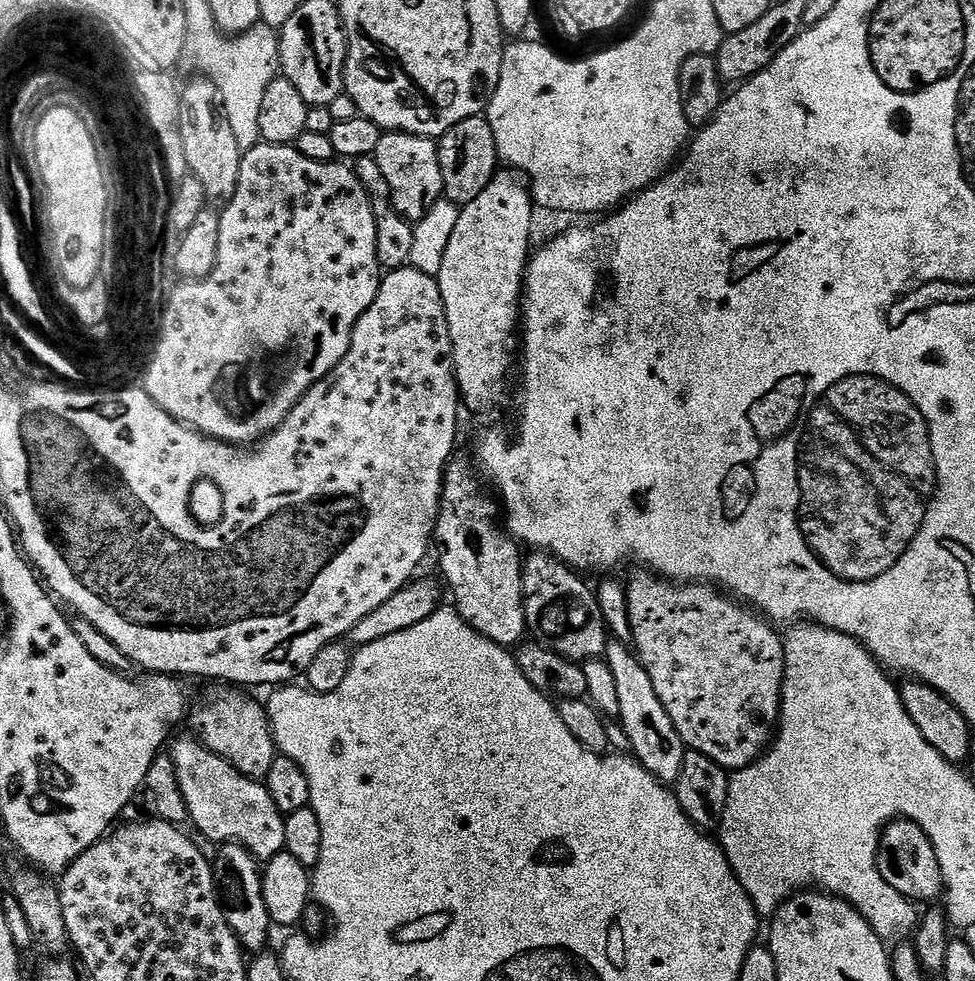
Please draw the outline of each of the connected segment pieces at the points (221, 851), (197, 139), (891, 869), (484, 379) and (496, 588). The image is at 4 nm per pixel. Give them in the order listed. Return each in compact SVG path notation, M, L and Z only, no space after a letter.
M221 844L215 849L212 873L216 879L216 895L224 907L224 917L234 930L245 953L257 954L269 947L268 931L274 928L270 914L266 910L266 898L262 898L262 864L241 844Z
M195 77L196 80L181 89L179 102L179 129L182 133L183 149L191 175L202 183L205 197L209 200L231 199L237 189L238 170L241 169L243 151L235 141L229 124L218 117L218 97L216 88L207 77Z
M893 820L880 833L878 870L882 874L882 878L886 878L886 882L890 882L890 886L894 886L894 890L898 890L898 894L902 894L907 900L936 902L939 896L941 899L945 895L944 875L938 866L934 846L926 833L909 820Z
M501 167L496 175L474 198L474 202L463 205L460 208L458 226L454 226L454 234L450 234L450 243L446 246L446 255L442 258L442 270L436 275L436 281L442 294L442 306L446 310L446 326L450 330L450 342L452 343L452 368L456 371L456 384L460 387L460 398L465 409L472 412L492 412L504 404L508 396L508 379L512 376L512 355L518 352L518 325L522 320L522 297L524 295L524 277L528 270L530 249L532 244L532 212L534 213L534 201L527 180L514 168Z
M453 458L444 470L444 489L440 495L440 513L436 515L435 547L440 547L440 572L452 591L451 603L460 617L478 634L490 638L499 648L511 649L525 639L528 632L524 591L522 590L522 548L496 521L498 504L484 493L485 485L471 463Z

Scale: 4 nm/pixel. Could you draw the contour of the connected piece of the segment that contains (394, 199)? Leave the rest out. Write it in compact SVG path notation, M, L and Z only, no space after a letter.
M384 132L374 155L382 174L386 174L388 195L396 212L413 222L426 218L426 214L430 214L430 210L444 194L437 141L409 132Z

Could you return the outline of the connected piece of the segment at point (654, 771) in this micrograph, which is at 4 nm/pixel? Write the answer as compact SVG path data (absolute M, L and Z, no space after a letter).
M624 642L609 643L604 649L603 659L610 666L610 674L614 674L614 690L618 690L620 711L618 723L632 747L631 755L654 779L662 784L675 785L678 774L682 774L686 749L678 730L674 730L674 722L670 722L670 714L666 714L666 706L662 706L658 693L654 691L650 674L646 674L635 651Z

